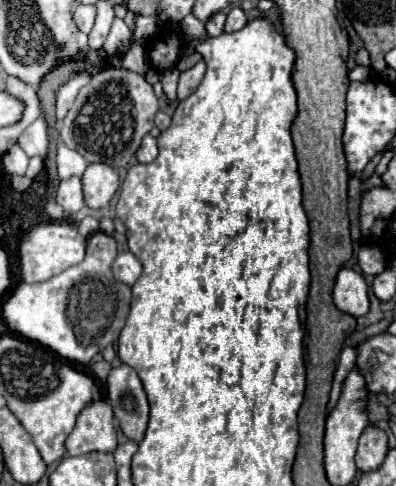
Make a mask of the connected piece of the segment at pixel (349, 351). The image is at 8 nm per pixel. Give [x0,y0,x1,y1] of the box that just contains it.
[326,347,356,413]

